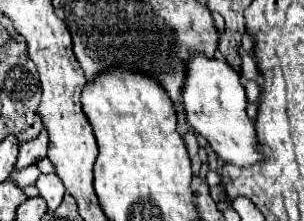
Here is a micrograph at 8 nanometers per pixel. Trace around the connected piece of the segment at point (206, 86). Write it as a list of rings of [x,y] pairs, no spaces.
[[[204,54],[192,56],[188,62],[188,76],[182,92],[188,124],[208,140],[220,160],[232,166],[250,166],[264,160],[262,146],[256,138],[254,122],[246,114],[246,92],[236,70],[224,60],[206,58]]]

